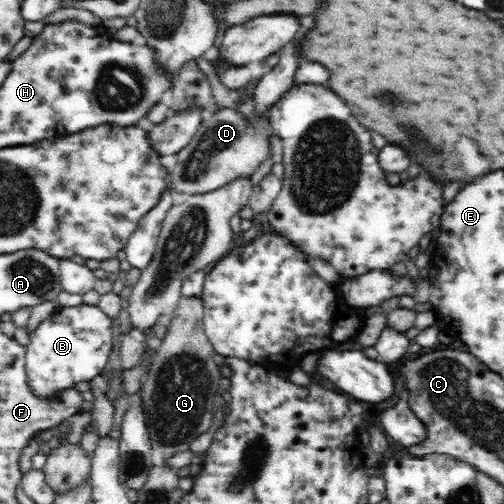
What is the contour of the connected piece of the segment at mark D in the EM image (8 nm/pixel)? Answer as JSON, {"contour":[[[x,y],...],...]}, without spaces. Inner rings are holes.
{"contour":[[[254,104],[254,110],[252,111],[252,115],[250,117],[246,117],[245,115],[242,115],[242,113],[238,113],[238,111],[232,109],[232,108],[218,108],[218,110],[214,110],[214,112],[208,111],[207,109],[204,109],[202,112],[202,122],[200,125],[200,128],[198,128],[197,133],[194,135],[194,138],[191,140],[190,144],[186,146],[186,149],[182,150],[182,152],[178,152],[176,156],[178,157],[176,165],[173,167],[172,172],[169,172],[170,176],[170,188],[173,188],[174,190],[178,190],[180,193],[186,192],[186,194],[193,195],[193,194],[204,194],[204,192],[212,192],[213,190],[218,190],[218,188],[222,188],[223,186],[226,186],[229,182],[232,182],[233,180],[236,180],[240,177],[248,177],[250,178],[254,172],[260,168],[260,166],[268,160],[271,156],[271,141],[270,137],[273,136],[273,131],[271,128],[271,122],[269,122],[269,110],[266,110],[266,112],[262,112],[262,114],[259,114],[257,110],[255,110],[255,104]]]}

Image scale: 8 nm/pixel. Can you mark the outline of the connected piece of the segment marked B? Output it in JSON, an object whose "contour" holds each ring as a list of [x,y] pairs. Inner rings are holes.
{"contour":[[[79,305],[76,307],[60,307],[48,319],[44,320],[30,333],[30,344],[26,346],[26,373],[29,388],[36,397],[47,400],[60,390],[75,387],[79,382],[92,381],[104,370],[109,358],[114,355],[112,340],[112,319],[98,306]]]}

